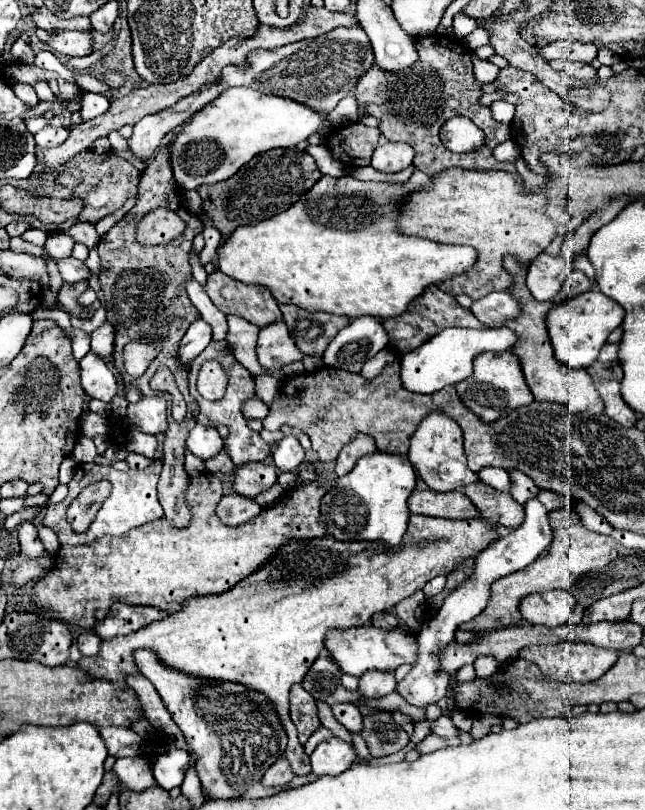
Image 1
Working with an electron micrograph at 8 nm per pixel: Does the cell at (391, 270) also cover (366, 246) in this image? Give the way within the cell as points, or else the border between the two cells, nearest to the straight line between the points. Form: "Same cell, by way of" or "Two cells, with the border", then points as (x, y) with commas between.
Same cell, by way of (378, 261)

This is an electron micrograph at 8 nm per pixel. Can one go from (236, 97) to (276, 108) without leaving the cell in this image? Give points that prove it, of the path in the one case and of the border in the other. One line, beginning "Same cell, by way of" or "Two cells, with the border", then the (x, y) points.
Same cell, by way of (256, 108)

